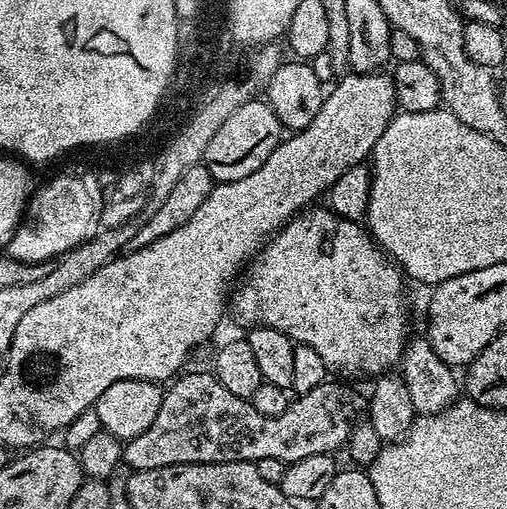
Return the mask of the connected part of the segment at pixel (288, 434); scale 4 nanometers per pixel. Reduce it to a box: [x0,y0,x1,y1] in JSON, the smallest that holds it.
[122,371,367,471]

